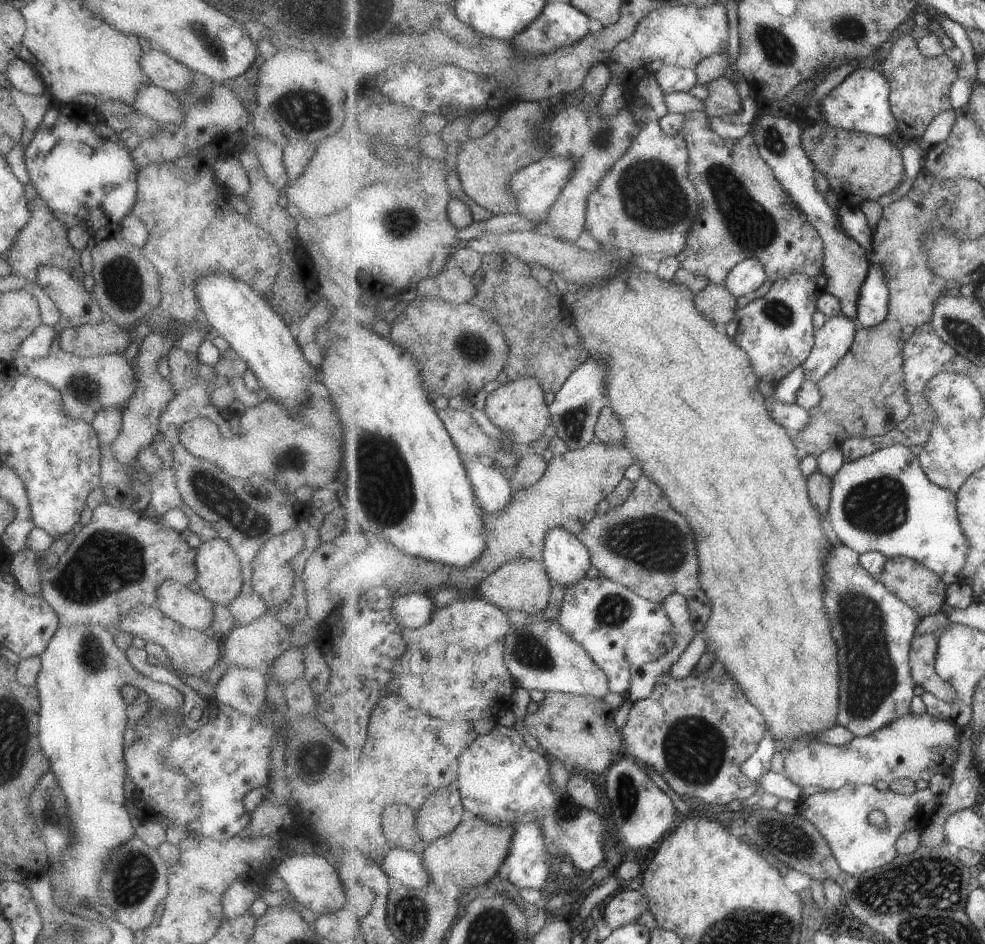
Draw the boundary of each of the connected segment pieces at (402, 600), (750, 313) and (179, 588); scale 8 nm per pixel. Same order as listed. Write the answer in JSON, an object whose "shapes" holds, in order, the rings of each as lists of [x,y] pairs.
{"shapes":[[[[413,591],[398,595],[392,605],[392,614],[401,629],[405,630],[407,627],[417,629],[430,622],[436,608],[430,592]]],[[[794,273],[773,283],[763,298],[752,298],[749,304],[736,310],[733,321],[723,329],[747,352],[759,380],[777,387],[807,361],[816,342],[814,315],[818,312],[819,298],[825,291],[826,288],[819,288],[817,280]]],[[[169,580],[159,584],[155,606],[166,618],[188,630],[204,631],[213,621],[210,601],[199,592],[193,593],[187,585]]]]}

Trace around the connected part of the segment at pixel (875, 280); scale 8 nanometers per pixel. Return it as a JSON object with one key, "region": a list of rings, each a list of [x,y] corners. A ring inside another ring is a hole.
{"region":[[[878,266],[870,268],[870,276],[862,286],[857,319],[864,329],[882,324],[890,308],[890,289],[884,278],[884,271]]]}

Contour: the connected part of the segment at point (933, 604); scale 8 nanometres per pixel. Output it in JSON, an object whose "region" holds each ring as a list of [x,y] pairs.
{"region":[[[903,556],[892,557],[879,578],[923,619],[940,612],[945,606],[948,586],[918,561]]]}

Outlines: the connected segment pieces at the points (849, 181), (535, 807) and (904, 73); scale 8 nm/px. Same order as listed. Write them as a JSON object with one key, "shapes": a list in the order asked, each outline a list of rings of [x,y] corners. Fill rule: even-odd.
{"shapes":[[[[826,121],[816,122],[803,130],[806,152],[815,167],[828,180],[842,204],[857,208],[862,202],[877,201],[893,192],[906,178],[902,150],[889,139],[887,136],[839,129]]],[[[496,723],[487,735],[480,735],[460,756],[459,775],[455,787],[462,795],[464,809],[479,816],[484,820],[497,825],[511,823],[515,828],[521,823],[529,823],[534,819],[541,819],[546,835],[547,845],[551,855],[560,856],[563,861],[569,861],[576,870],[593,870],[603,860],[605,861],[605,850],[603,850],[603,820],[594,811],[581,809],[578,805],[570,804],[569,796],[561,799],[554,788],[551,777],[550,760],[542,750],[531,750],[523,734],[519,734],[515,728],[505,728]],[[572,805],[572,814],[563,813],[567,806]]],[[[903,31],[891,47],[882,64],[882,74],[890,83],[890,104],[894,116],[899,120],[901,136],[905,140],[915,140],[926,134],[929,125],[934,123],[937,116],[954,109],[950,89],[960,75],[959,67],[947,54],[927,57],[919,47],[917,38],[913,38],[909,33],[910,31]]]]}

